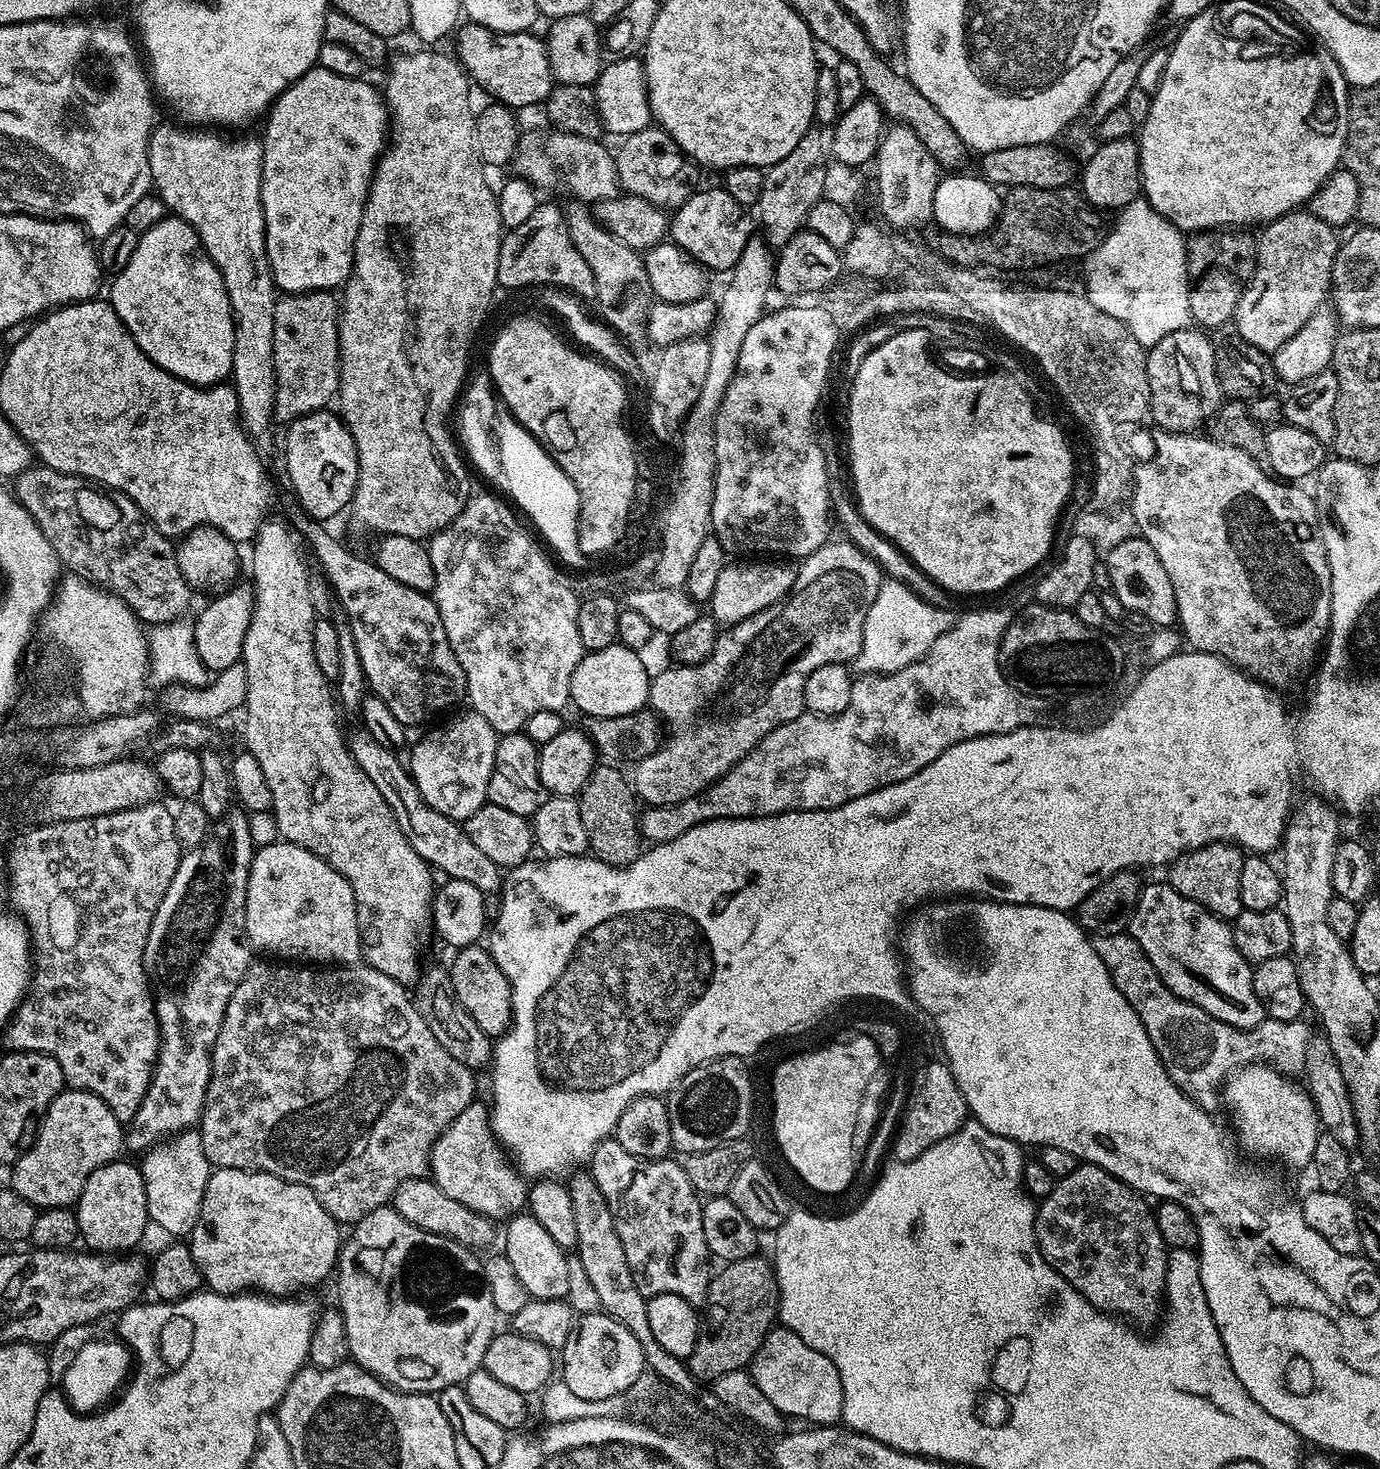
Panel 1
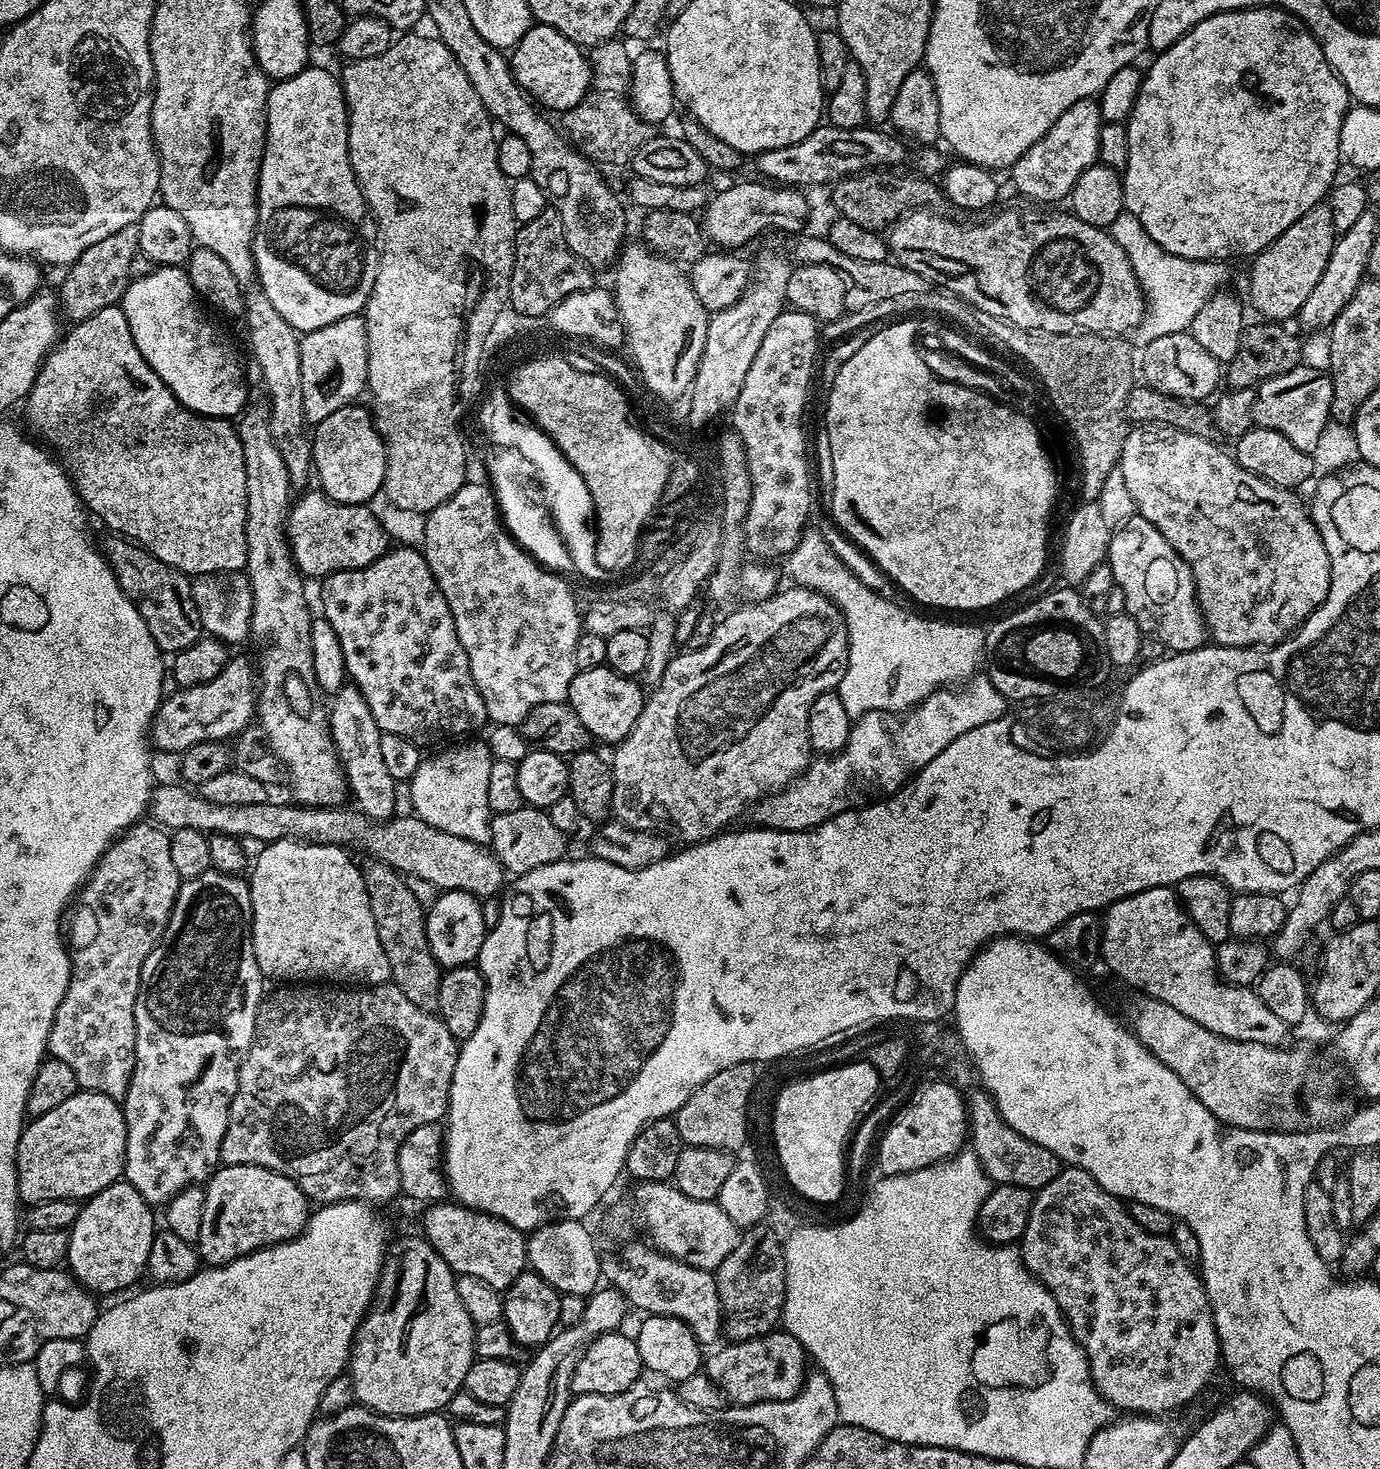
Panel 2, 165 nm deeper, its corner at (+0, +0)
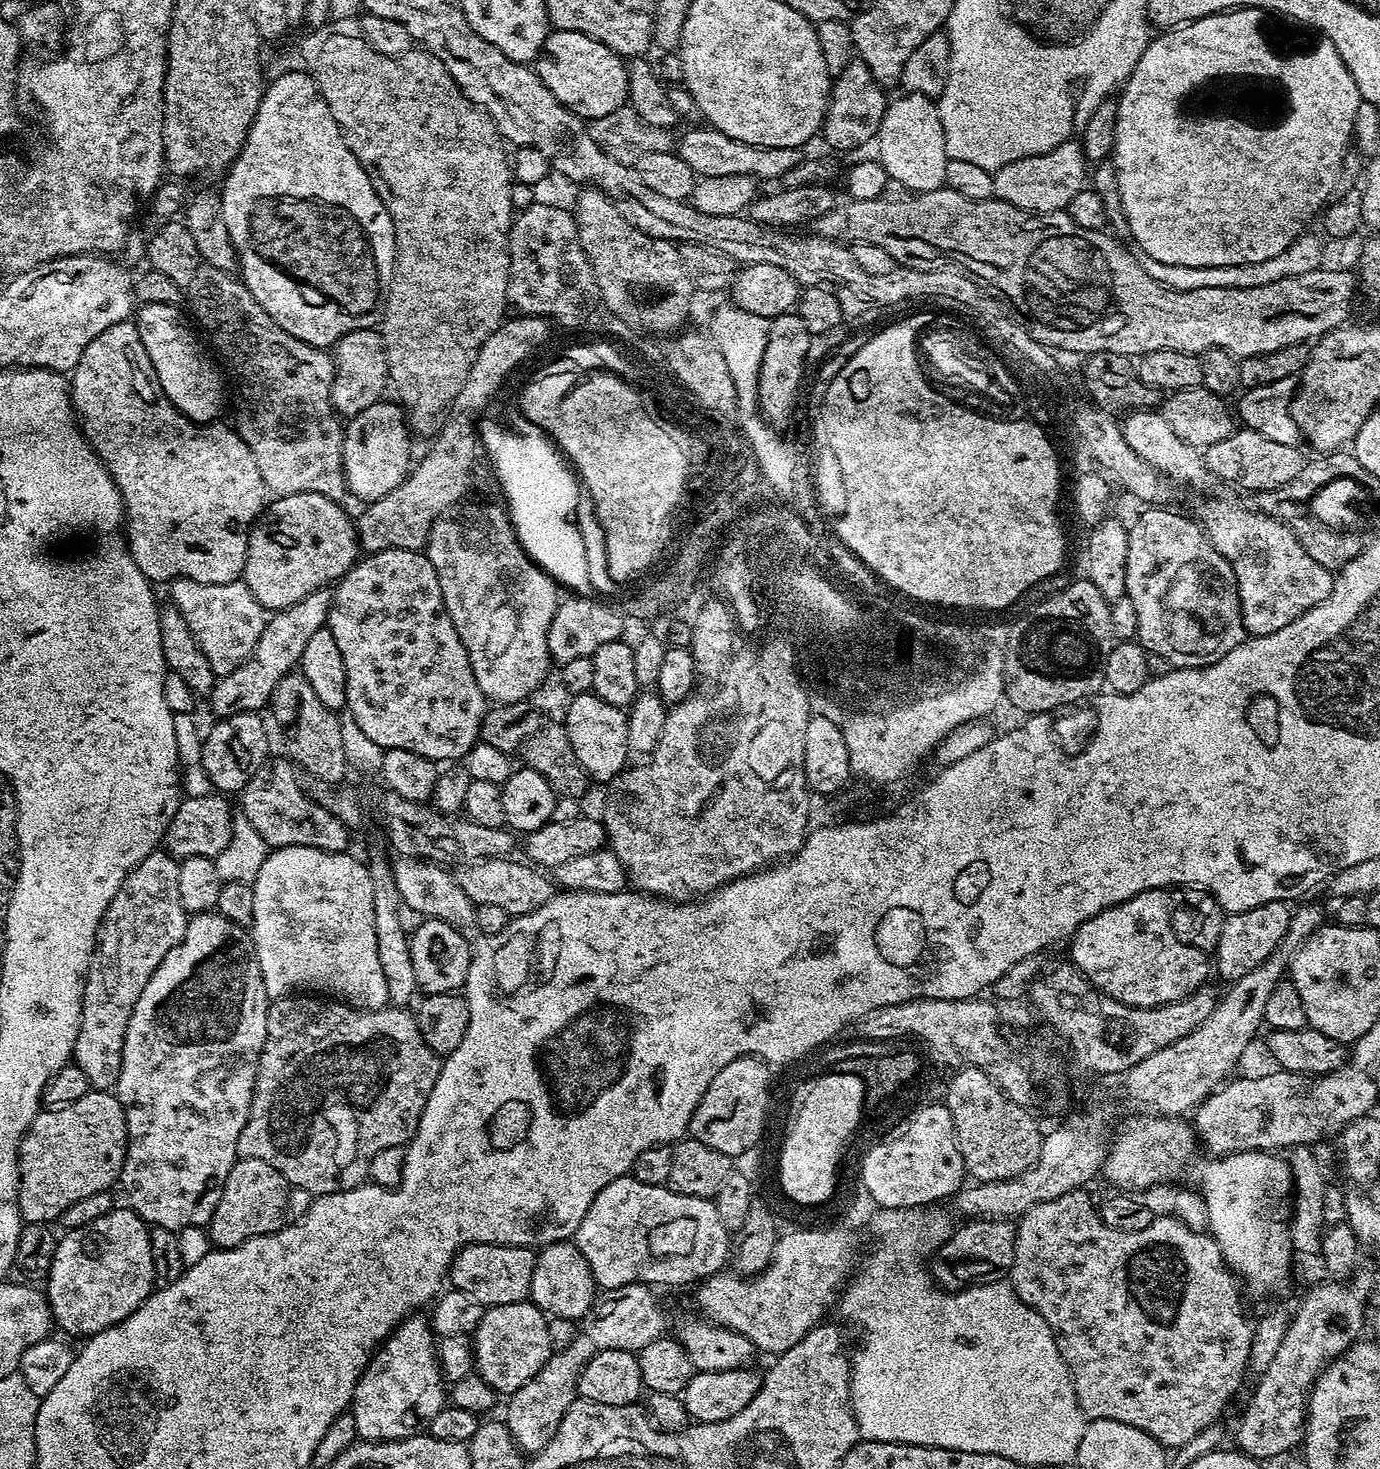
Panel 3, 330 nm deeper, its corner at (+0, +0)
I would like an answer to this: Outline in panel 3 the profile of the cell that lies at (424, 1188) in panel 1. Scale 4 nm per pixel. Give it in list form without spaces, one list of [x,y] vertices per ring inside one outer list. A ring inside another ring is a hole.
[[[467,1244],[452,1259],[450,1284],[451,1287],[478,1298],[478,1302],[485,1306],[522,1303],[532,1294],[536,1257],[537,1253],[531,1247],[523,1248],[513,1244]]]

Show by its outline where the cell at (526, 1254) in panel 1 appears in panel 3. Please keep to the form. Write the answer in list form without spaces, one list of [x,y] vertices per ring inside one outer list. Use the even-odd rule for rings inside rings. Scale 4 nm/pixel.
[[[530,1300],[490,1306],[472,1335],[473,1361],[477,1375],[498,1394],[511,1396],[545,1365],[553,1352],[549,1336],[549,1319]]]

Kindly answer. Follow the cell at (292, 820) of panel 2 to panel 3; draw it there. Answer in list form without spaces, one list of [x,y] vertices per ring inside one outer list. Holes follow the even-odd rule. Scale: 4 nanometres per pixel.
[[[497,858],[495,860],[478,860],[463,865],[461,872],[455,873],[457,883],[466,892],[475,905],[487,904],[502,906],[509,918],[530,914],[530,910],[538,910],[554,894],[554,884],[548,880],[539,867],[531,863],[519,864],[513,858]]]

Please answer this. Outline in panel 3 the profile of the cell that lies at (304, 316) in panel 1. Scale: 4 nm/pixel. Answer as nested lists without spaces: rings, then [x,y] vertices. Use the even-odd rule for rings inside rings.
[[[363,328],[346,334],[334,345],[334,363],[336,365],[336,377],[332,383],[332,407],[341,417],[351,418],[362,414],[366,406],[374,406],[381,403],[384,387],[389,387],[388,378],[388,352],[384,348],[384,337],[376,328]]]

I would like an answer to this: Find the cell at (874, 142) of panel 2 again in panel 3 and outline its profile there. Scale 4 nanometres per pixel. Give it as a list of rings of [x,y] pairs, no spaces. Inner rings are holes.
[[[703,126],[684,133],[676,142],[676,153],[694,172],[697,177],[718,177],[719,175],[746,174],[757,180],[780,180],[787,170],[804,158],[803,151],[792,147],[756,147],[749,143],[739,142],[722,134],[716,128]]]

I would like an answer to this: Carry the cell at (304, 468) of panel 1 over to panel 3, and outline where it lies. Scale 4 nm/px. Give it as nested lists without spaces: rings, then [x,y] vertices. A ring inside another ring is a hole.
[[[381,402],[374,406],[366,406],[362,414],[351,417],[344,428],[344,441],[340,454],[344,463],[344,477],[348,483],[349,493],[363,502],[371,502],[390,494],[404,481],[404,477],[410,471],[410,460],[408,464],[408,432],[409,425],[406,423],[406,413],[399,403],[387,404]]]

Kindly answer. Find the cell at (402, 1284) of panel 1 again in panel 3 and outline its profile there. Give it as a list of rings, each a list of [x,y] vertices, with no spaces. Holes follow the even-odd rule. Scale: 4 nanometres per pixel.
[[[401,1322],[392,1332],[392,1335],[384,1339],[383,1344],[376,1350],[371,1362],[364,1368],[362,1378],[352,1395],[350,1411],[356,1423],[356,1435],[361,1440],[405,1440],[417,1435],[421,1430],[427,1429],[429,1422],[446,1406],[446,1381],[443,1372],[440,1371],[440,1360],[436,1357],[437,1337],[434,1335],[430,1322]]]

